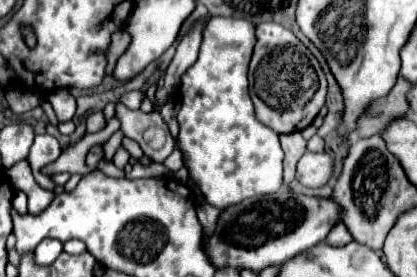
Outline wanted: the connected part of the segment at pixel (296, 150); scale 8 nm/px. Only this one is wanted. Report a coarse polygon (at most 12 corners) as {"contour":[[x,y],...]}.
{"contour":[[300,132],[282,134],[284,180],[294,180],[296,164],[306,152]]}

